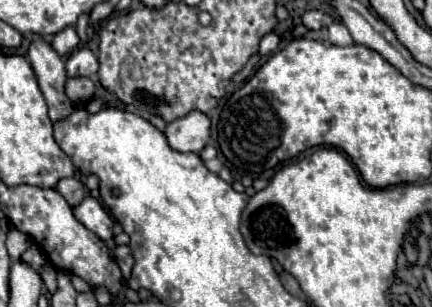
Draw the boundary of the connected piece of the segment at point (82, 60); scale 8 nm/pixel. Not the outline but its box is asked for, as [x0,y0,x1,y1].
[66,48,98,78]

